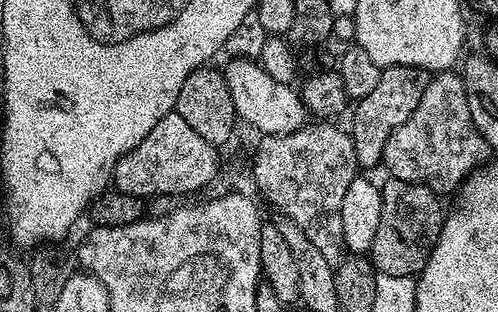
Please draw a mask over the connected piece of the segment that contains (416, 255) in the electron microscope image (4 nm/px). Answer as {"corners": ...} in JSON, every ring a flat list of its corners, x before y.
{"corners":[[389,178,387,182,380,187,382,217,379,237,370,252,372,266,381,275,416,277,424,270,434,245,440,240,446,211,440,208,441,196,426,185,394,178]]}

